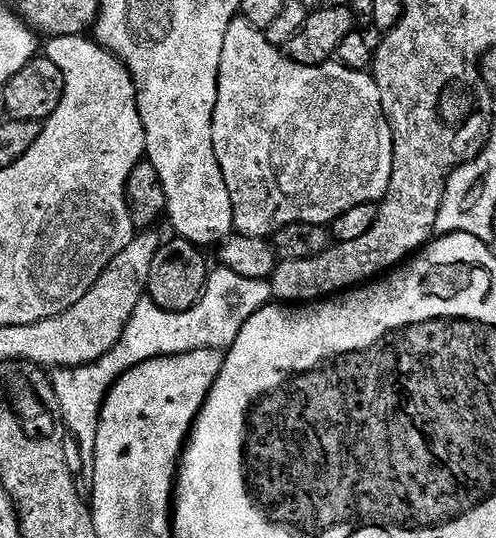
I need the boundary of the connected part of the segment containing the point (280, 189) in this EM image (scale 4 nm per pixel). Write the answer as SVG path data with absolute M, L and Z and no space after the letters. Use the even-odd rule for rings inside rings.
M243 20L230 24L226 32L226 44L222 44L222 64L218 72L218 96L212 117L212 135L214 136L214 152L218 156L218 168L222 168L224 183L230 192L232 224L235 233L245 234L251 238L267 239L284 226L293 226L295 222L303 222L305 226L328 226L338 216L342 216L342 212L358 204L379 203L390 184L394 164L394 144L390 124L382 108L382 96L378 92L378 84L371 73L351 70L339 64L303 66L297 62L291 62L281 47L270 44L265 31L258 30Z

